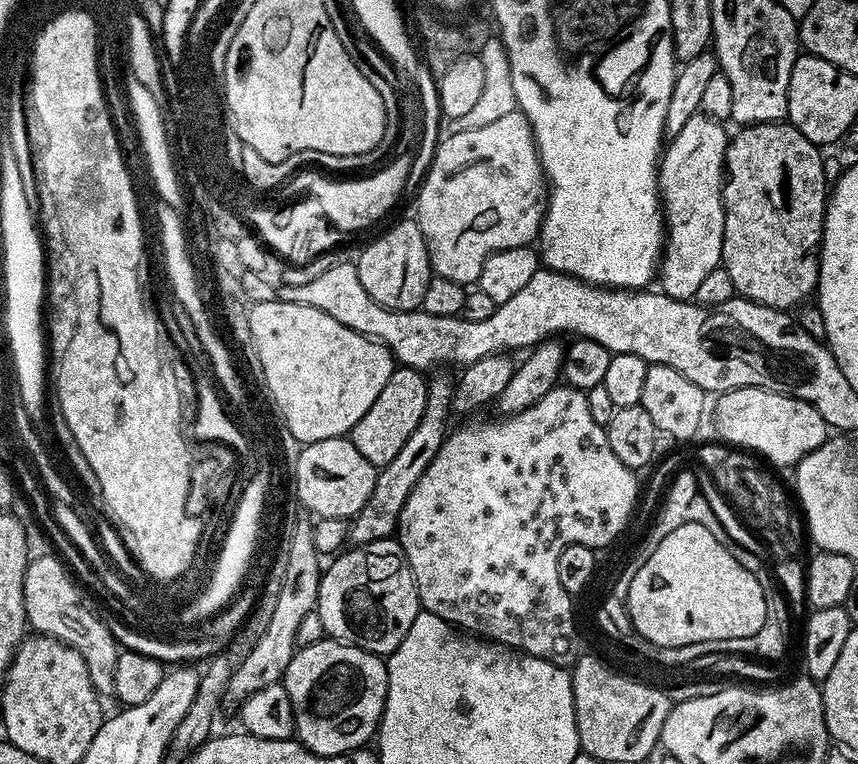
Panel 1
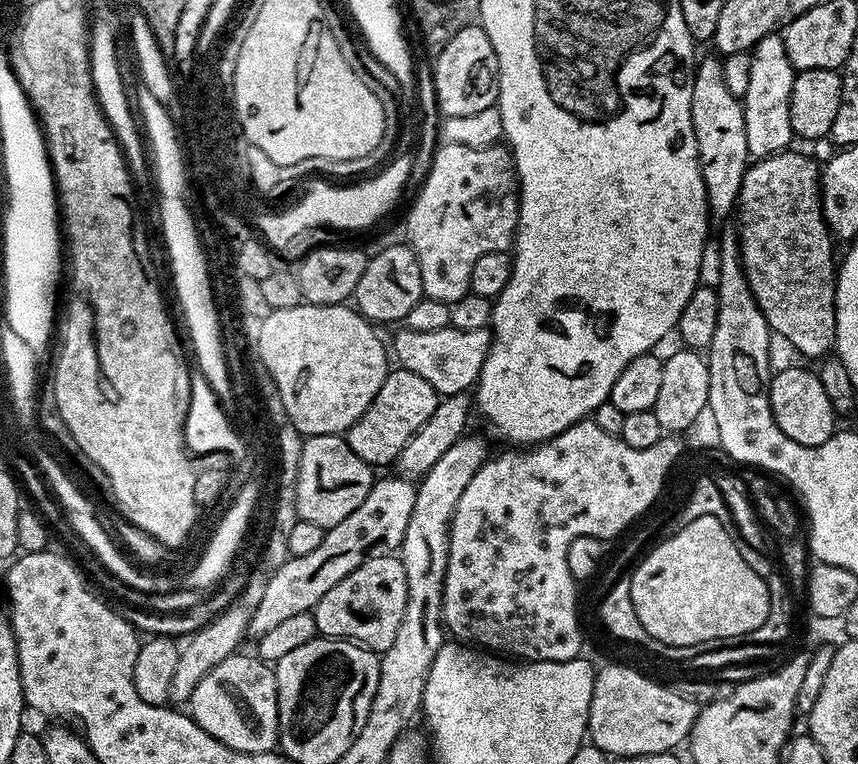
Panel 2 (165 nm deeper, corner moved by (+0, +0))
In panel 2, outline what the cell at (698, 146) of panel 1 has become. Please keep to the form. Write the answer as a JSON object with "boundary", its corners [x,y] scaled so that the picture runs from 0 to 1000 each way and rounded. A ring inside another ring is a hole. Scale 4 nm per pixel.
{"boundary":[[[833,72],[815,80],[807,114],[807,164],[814,186],[814,207],[818,233],[823,243],[825,275],[831,284],[844,288],[854,281],[862,260],[865,233],[874,213],[869,191],[869,154],[864,127],[846,118],[846,97],[843,82]],[[831,73],[831,75],[830,75]],[[834,77],[834,79],[833,79]]]}

